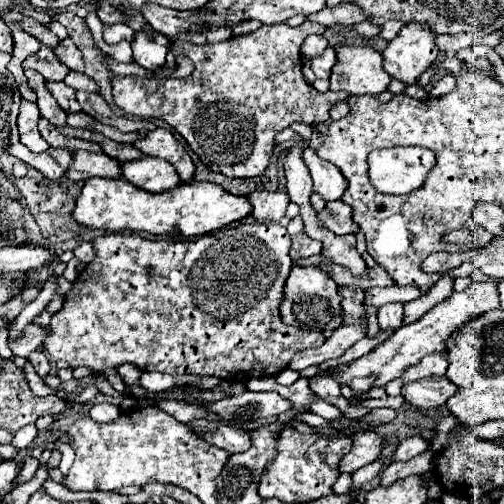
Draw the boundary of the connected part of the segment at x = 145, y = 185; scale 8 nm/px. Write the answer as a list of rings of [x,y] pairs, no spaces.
[[[144,157],[132,163],[124,163],[122,177],[128,179],[132,185],[152,193],[162,193],[182,185],[182,179],[176,175],[176,169],[168,161],[156,157]]]

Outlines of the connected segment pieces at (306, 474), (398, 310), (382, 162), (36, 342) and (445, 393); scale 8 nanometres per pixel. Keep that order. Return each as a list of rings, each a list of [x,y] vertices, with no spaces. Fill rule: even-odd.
[[[286,427],[280,433],[280,451],[260,479],[260,497],[276,497],[286,503],[310,503],[332,495],[332,485],[340,475],[340,459],[350,451],[350,447],[350,437],[312,437]]]
[[[388,303],[380,309],[378,315],[378,325],[380,331],[388,331],[388,329],[398,329],[402,325],[402,317],[404,317],[404,307],[402,303]]]
[[[424,147],[378,149],[368,155],[370,181],[388,195],[406,195],[420,189],[434,165],[434,153]]]
[[[32,323],[24,329],[24,335],[20,341],[14,341],[14,343],[8,343],[12,353],[18,355],[18,357],[28,357],[32,351],[36,349],[42,349],[44,347],[44,339],[50,335],[48,327],[44,325],[38,325],[38,323]]]
[[[424,377],[412,383],[406,383],[402,387],[402,397],[416,409],[428,411],[442,407],[448,397],[452,397],[458,391],[458,387],[448,379],[448,377]]]

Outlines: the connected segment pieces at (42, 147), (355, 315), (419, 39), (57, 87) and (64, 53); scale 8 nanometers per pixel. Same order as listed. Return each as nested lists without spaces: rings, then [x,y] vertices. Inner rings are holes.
[[[22,99],[20,105],[20,115],[18,115],[18,131],[20,131],[20,143],[24,143],[30,151],[34,153],[42,153],[46,151],[50,145],[42,139],[40,131],[38,131],[38,119],[40,119],[40,109],[36,107],[36,103]]]
[[[340,287],[340,293],[344,297],[344,325],[356,323],[362,315],[362,303],[364,303],[364,291],[354,287]]]
[[[415,22],[403,26],[397,37],[389,42],[381,54],[385,61],[384,69],[392,77],[404,81],[406,85],[414,85],[418,75],[424,73],[434,63],[438,53],[440,51],[438,51],[438,45],[436,45],[436,33],[426,23]]]
[[[50,81],[50,83],[46,83],[46,87],[54,95],[54,99],[60,103],[60,107],[64,107],[64,111],[68,111],[68,113],[80,111],[80,103],[76,101],[76,91],[72,87],[68,87],[62,81],[58,81],[58,83]]]
[[[64,39],[60,41],[60,45],[54,49],[56,57],[66,65],[70,67],[72,71],[78,71],[78,73],[84,73],[84,61],[82,61],[82,53],[80,49],[70,41],[70,39]]]

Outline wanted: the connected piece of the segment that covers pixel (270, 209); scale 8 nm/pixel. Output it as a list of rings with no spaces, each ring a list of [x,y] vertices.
[[[254,191],[248,195],[248,201],[252,205],[252,217],[258,223],[274,223],[280,221],[286,213],[286,207],[290,203],[286,193],[280,191]]]

